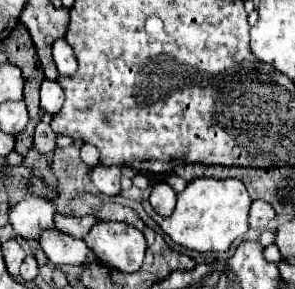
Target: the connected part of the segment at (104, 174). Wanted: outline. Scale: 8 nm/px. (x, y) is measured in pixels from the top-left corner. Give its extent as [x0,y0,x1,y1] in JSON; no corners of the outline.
[89,166,121,196]

